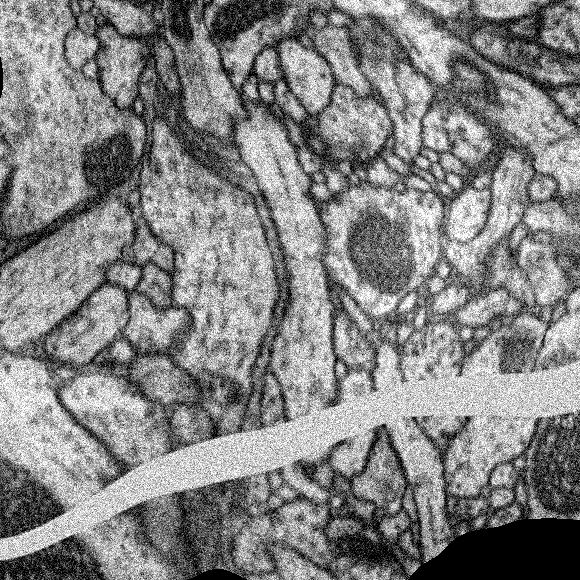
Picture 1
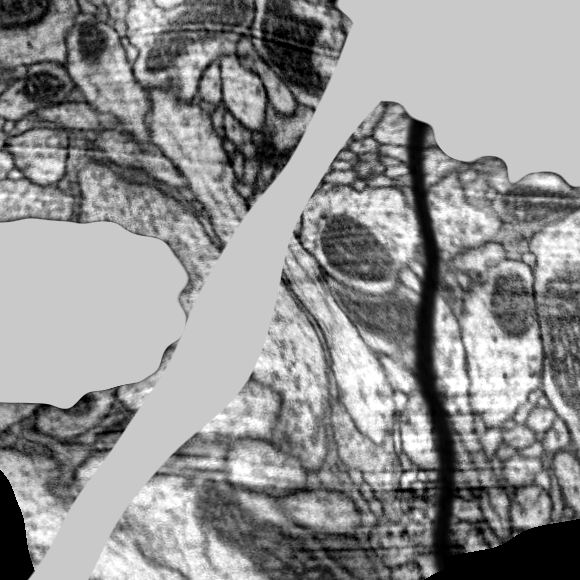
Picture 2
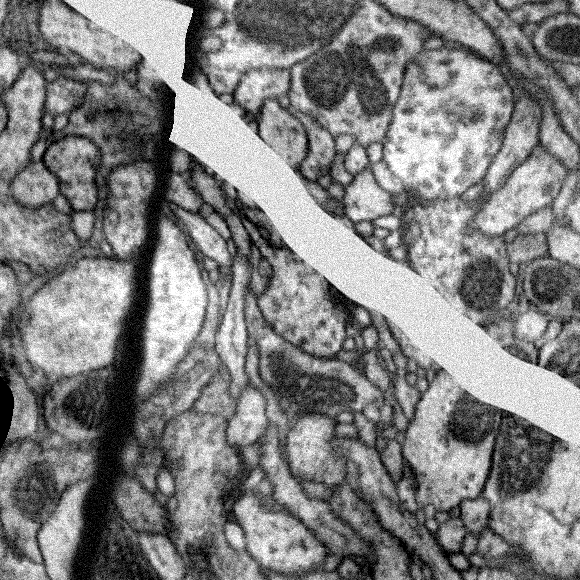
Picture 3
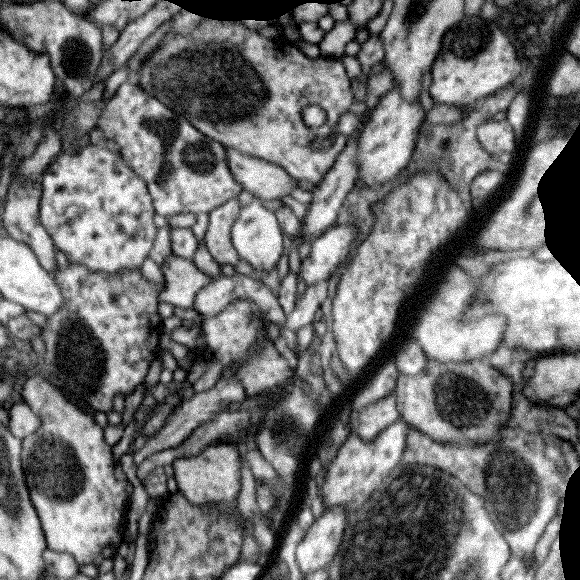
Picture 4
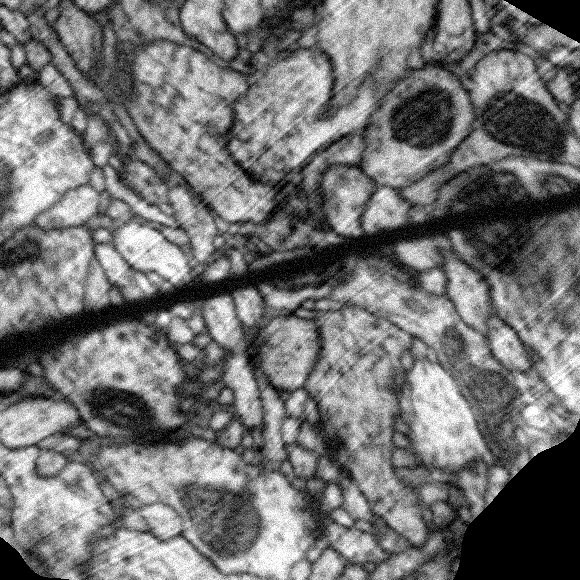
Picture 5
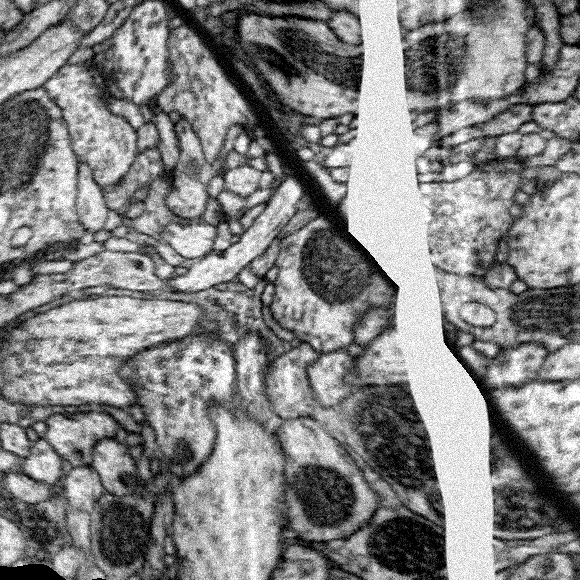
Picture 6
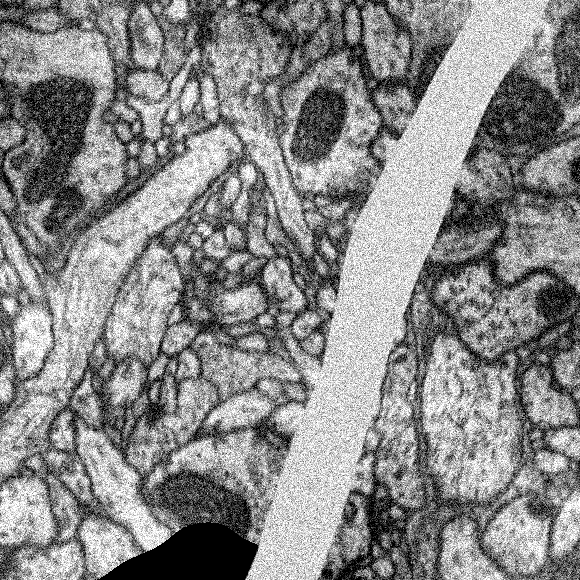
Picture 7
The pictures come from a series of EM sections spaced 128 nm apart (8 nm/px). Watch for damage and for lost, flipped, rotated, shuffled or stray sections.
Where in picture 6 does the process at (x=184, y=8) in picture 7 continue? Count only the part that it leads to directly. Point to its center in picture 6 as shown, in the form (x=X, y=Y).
(x=508, y=144)

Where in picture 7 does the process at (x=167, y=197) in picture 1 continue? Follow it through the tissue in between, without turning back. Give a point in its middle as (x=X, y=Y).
(x=472, y=438)

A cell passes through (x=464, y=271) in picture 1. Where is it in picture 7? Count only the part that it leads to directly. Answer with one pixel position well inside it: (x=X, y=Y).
(x=61, y=436)

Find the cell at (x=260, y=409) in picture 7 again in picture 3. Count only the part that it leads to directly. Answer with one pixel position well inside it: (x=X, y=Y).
(x=258, y=84)

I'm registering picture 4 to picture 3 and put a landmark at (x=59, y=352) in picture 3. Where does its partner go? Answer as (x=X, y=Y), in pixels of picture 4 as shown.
(x=485, y=349)

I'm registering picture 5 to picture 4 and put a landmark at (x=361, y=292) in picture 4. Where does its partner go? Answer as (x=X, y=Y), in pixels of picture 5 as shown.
(x=226, y=191)

